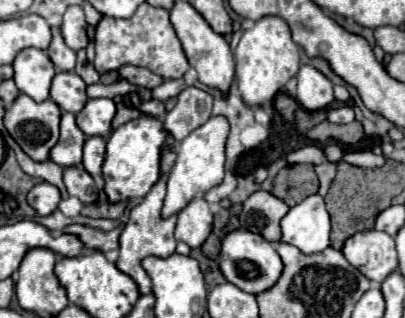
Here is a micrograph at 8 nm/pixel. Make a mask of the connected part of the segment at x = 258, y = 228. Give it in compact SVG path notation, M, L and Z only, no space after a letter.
M255 191L243 201L239 221L241 227L263 235L267 241L275 243L279 239L279 221L287 213L287 205L269 191Z

